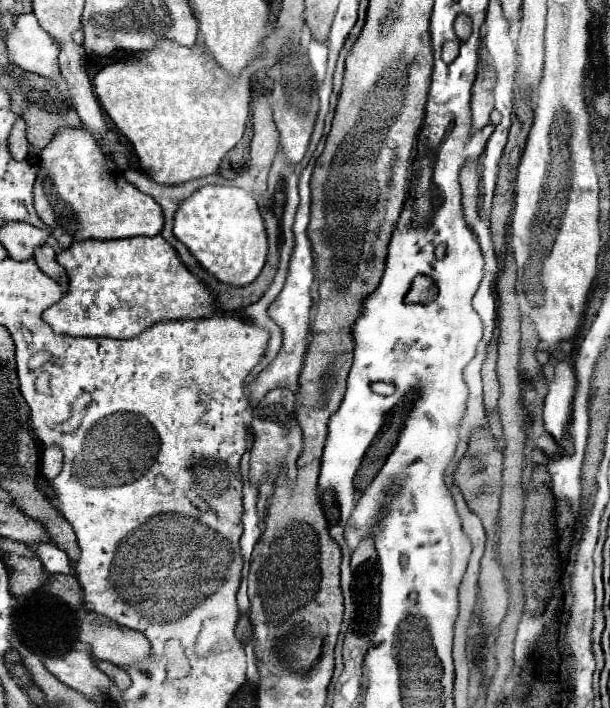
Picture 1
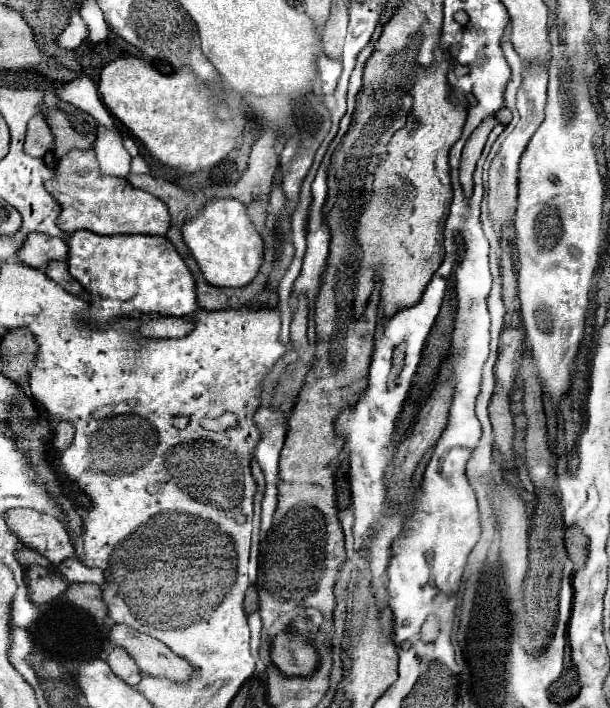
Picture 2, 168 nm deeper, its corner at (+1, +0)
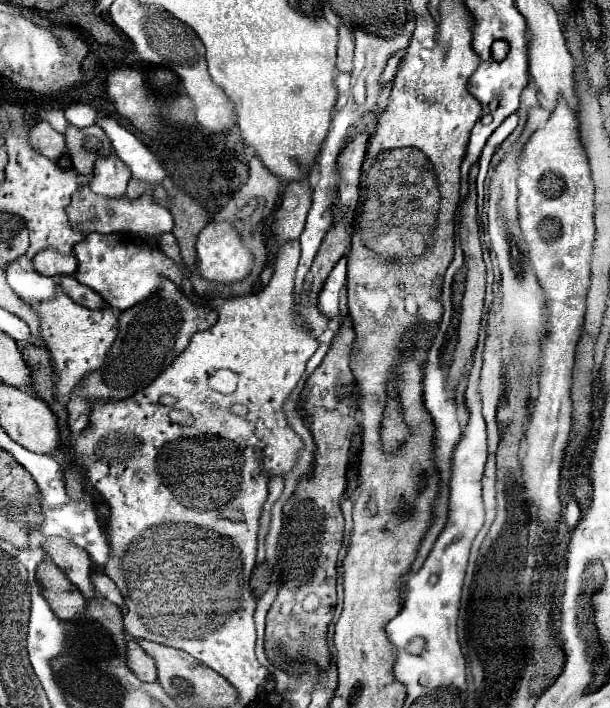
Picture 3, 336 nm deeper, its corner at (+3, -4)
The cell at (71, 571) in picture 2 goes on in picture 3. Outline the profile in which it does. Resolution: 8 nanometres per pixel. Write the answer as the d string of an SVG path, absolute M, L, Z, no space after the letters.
M94 573L94 575L92 575L92 583L94 583L96 591L98 591L102 597L106 597L110 603L114 603L114 605L118 605L118 607L124 607L122 593L120 593L120 589L116 587L116 583L114 583L108 575L104 575L104 573Z

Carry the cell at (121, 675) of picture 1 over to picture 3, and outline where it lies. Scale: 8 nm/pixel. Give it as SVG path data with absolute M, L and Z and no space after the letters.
M138 639L128 641L128 667L136 673L140 681L156 681L156 663L154 659L138 645Z

